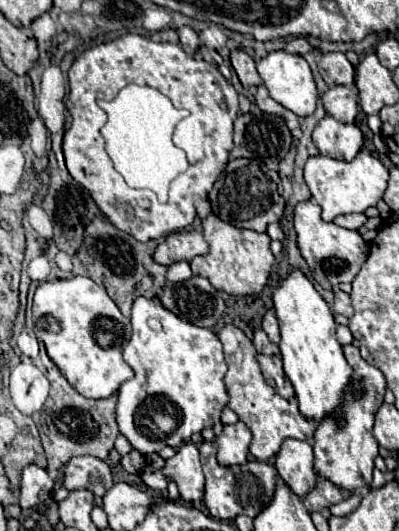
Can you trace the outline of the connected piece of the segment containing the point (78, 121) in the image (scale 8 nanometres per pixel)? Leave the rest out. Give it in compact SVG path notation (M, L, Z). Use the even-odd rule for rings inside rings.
M125 34L113 42L93 46L75 58L69 68L69 88L65 106L71 114L71 126L63 138L65 164L69 174L89 190L95 204L113 226L141 242L191 226L197 216L193 196L207 194L229 162L229 152L233 148L233 120L239 112L233 84L223 78L217 66L185 54L179 44L153 42L139 34ZM133 82L161 90L177 108L187 108L191 112L173 132L173 144L187 154L189 168L175 178L169 202L165 204L161 204L151 190L137 190L125 184L121 174L115 172L105 152L105 140L99 132L107 122L107 114L97 106L97 96L105 94L105 90L117 94Z

